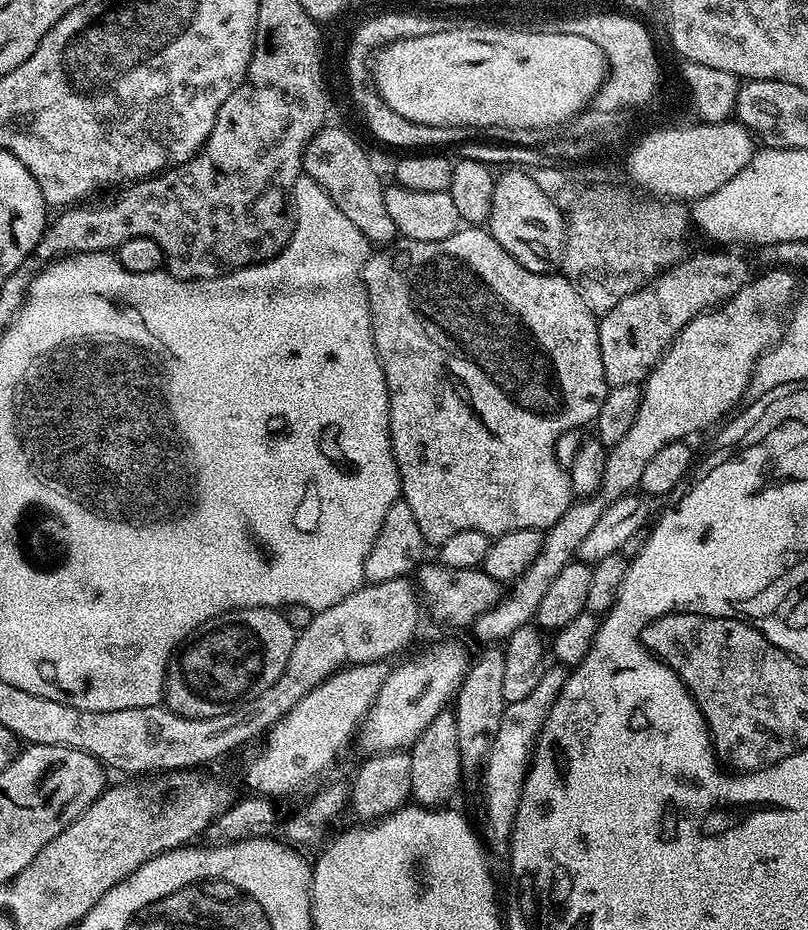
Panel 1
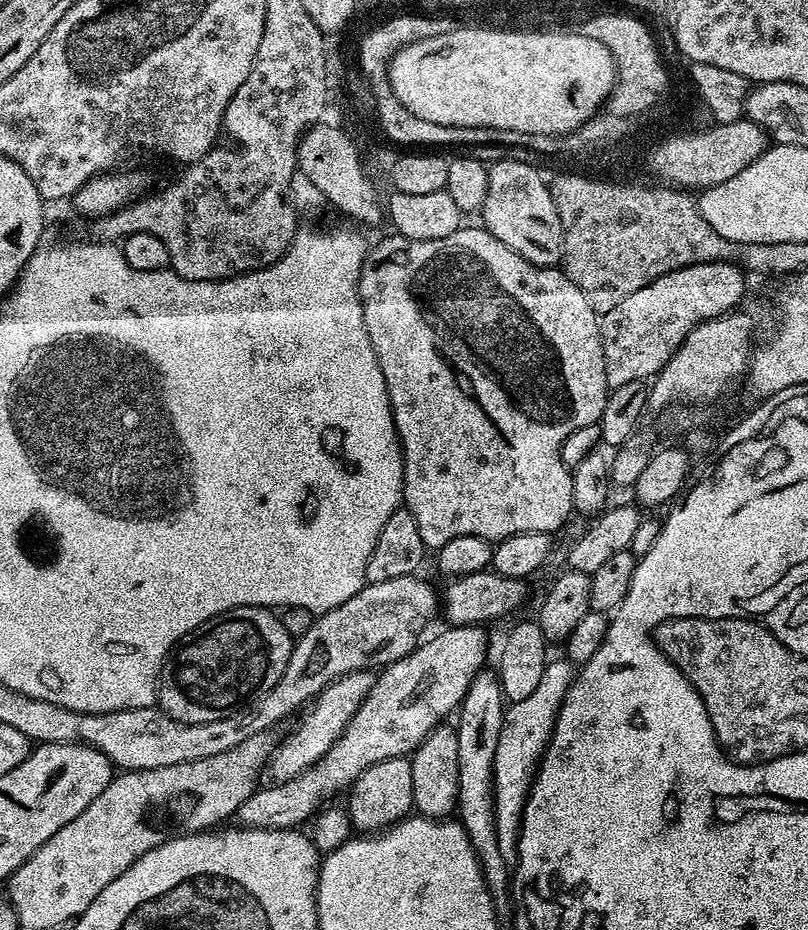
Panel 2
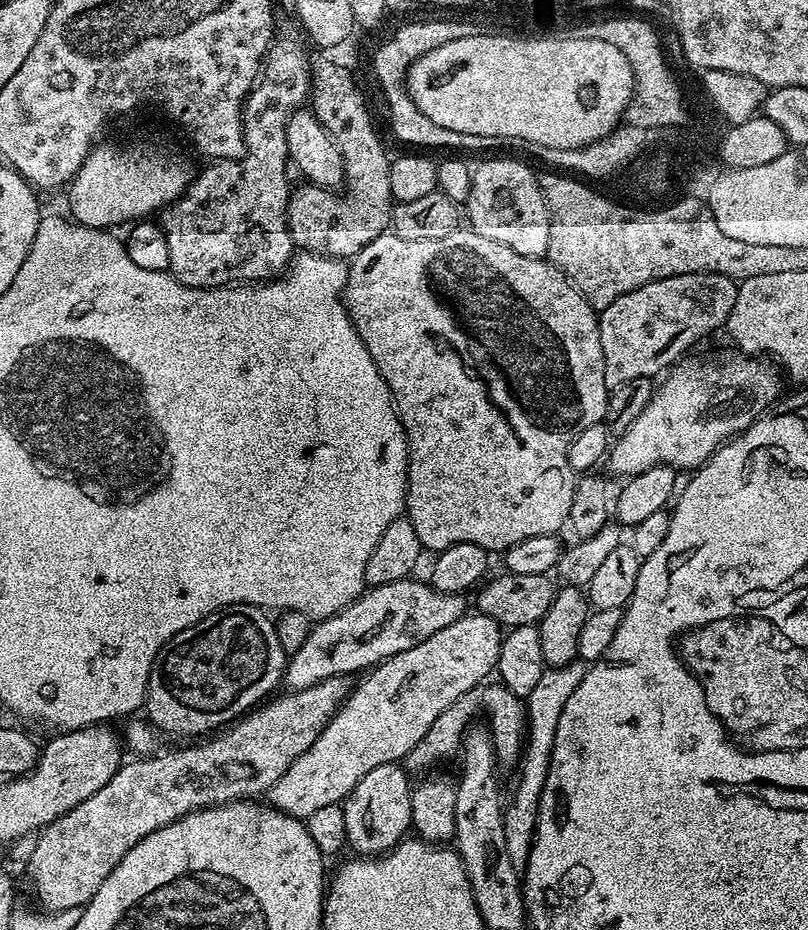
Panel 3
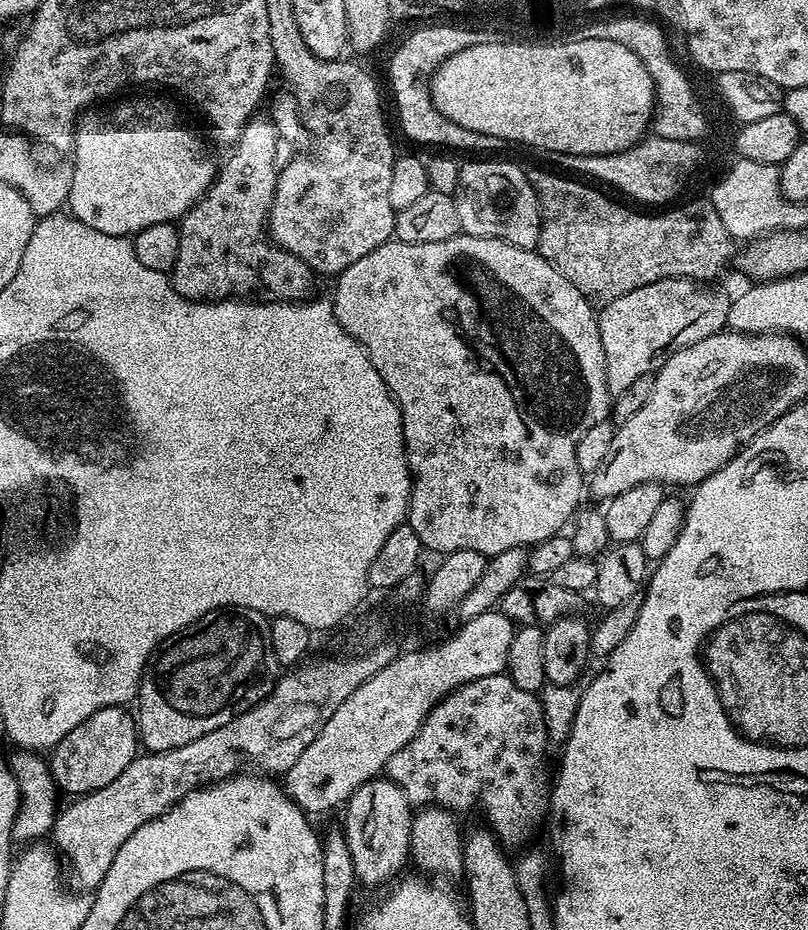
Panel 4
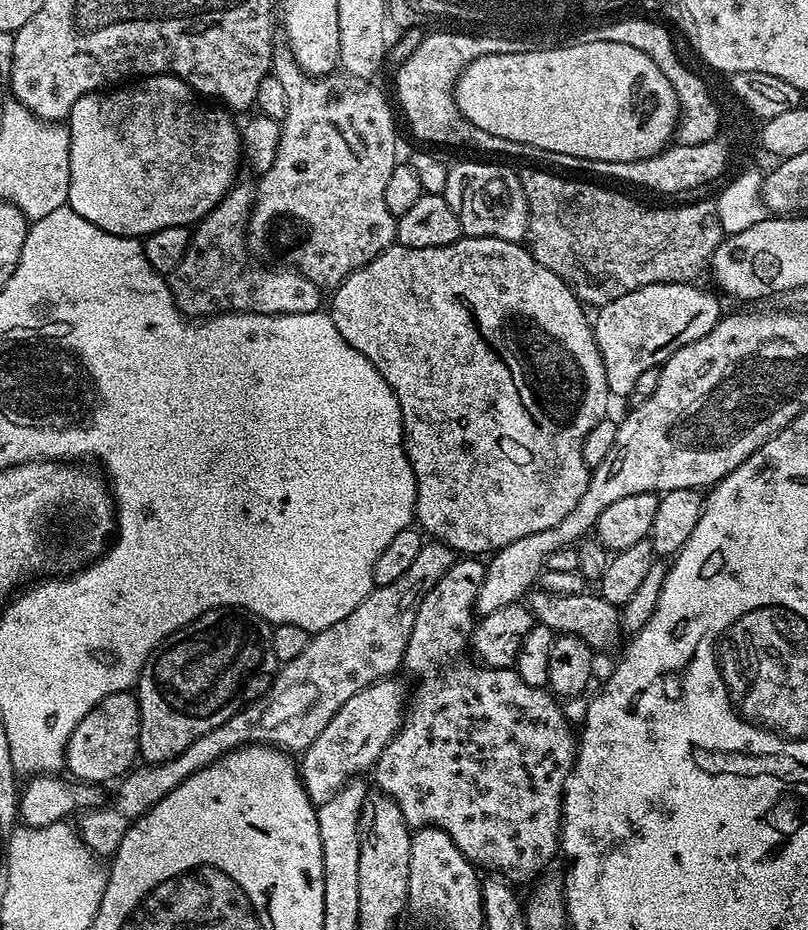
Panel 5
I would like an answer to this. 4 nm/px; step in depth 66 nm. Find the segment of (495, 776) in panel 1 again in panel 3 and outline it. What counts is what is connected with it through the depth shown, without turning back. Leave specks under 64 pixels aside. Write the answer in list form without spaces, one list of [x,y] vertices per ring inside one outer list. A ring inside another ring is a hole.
[[[579,658],[571,660],[566,666],[545,667],[538,686],[534,686],[534,690],[530,690],[526,698],[526,743],[515,769],[516,785],[512,788],[512,797],[507,797],[504,806],[506,850],[510,850],[510,862],[514,862],[517,870],[523,870],[528,865],[532,842],[536,838],[536,814],[540,811],[540,795],[548,777],[548,767],[554,750],[554,736],[558,734],[562,710],[565,709],[570,694],[578,690],[578,682],[586,678],[588,670],[589,665]]]

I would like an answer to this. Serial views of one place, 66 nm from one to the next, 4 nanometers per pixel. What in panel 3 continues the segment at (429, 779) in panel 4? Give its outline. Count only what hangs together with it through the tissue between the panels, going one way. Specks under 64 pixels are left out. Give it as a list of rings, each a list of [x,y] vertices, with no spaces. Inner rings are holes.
[[[485,682],[479,688],[462,694],[462,698],[458,698],[458,702],[454,702],[454,706],[450,706],[446,710],[442,710],[442,714],[438,714],[434,726],[430,726],[430,730],[426,730],[426,738],[422,738],[422,742],[418,742],[418,746],[414,746],[414,750],[410,750],[410,754],[404,757],[403,767],[409,773],[424,774],[435,769],[432,768],[435,764],[450,759],[452,755],[453,759],[461,751],[464,734],[475,721],[472,719],[479,712],[485,712],[488,715],[486,724],[491,731],[492,745],[496,748],[497,761],[501,765],[515,765],[519,761],[521,751],[526,743],[525,701],[521,697],[515,696],[509,688],[499,682]]]

